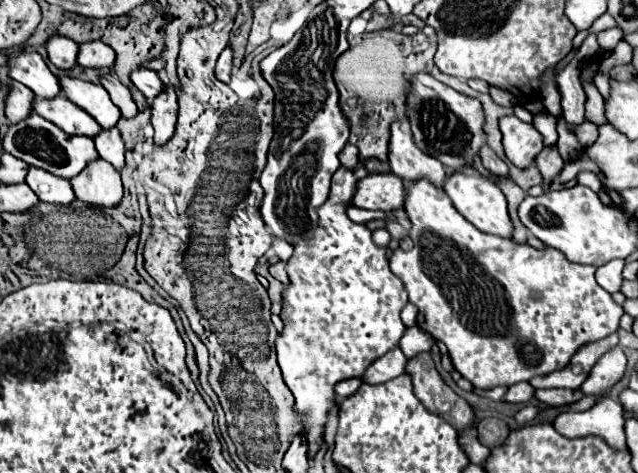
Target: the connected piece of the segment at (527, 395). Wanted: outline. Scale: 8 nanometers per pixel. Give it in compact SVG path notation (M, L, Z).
M515 383L509 387L505 401L509 403L531 403L535 399L535 389L529 383Z

